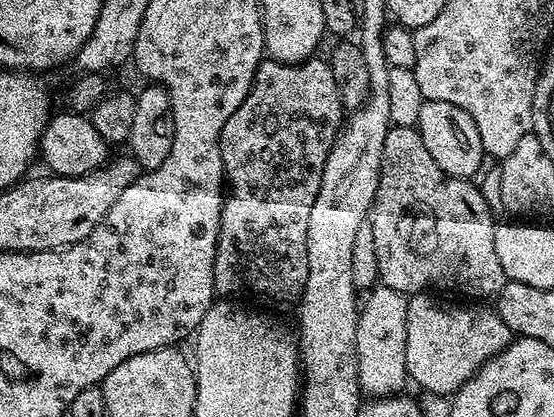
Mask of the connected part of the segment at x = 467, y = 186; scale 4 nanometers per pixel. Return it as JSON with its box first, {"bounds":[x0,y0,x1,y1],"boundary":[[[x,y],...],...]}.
{"bounds":[368,126,508,301],"boundary":[[[391,126],[384,137],[382,168],[372,214],[368,219],[372,225],[372,237],[376,237],[376,261],[381,286],[391,287],[407,296],[434,289],[430,287],[439,287],[442,291],[463,291],[470,301],[490,301],[498,296],[508,280],[504,265],[500,265],[500,257],[496,257],[496,218],[490,212],[485,197],[474,185],[469,179],[446,175],[444,169],[432,161],[428,149],[424,149],[424,141],[417,129]]]}

